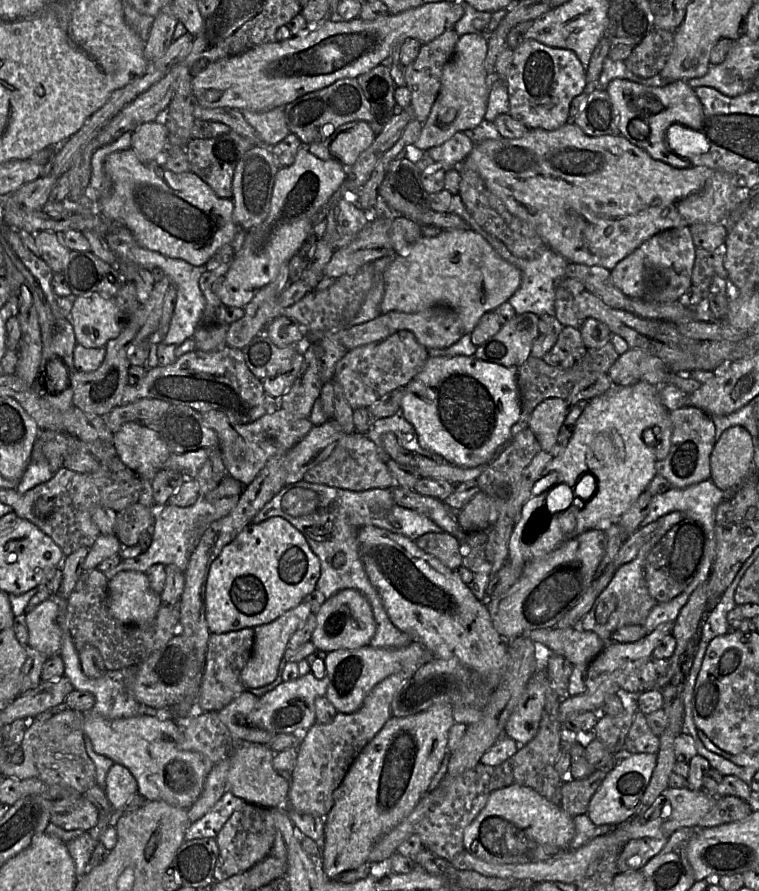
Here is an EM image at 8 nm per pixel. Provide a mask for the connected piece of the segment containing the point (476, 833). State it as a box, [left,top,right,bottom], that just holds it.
[464,785,574,864]

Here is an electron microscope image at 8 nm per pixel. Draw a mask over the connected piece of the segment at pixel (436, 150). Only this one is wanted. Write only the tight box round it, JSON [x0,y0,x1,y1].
[425,132,474,171]

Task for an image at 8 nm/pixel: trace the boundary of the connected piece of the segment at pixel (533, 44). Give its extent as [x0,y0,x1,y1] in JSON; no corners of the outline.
[506,40,586,131]

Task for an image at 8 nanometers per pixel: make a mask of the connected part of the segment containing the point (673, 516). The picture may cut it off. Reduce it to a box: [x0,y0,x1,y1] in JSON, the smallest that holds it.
[578,511,686,643]

